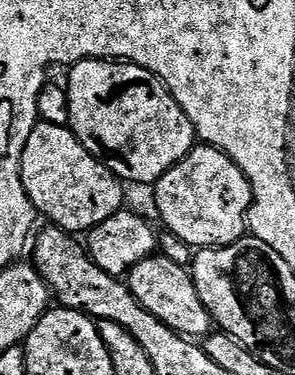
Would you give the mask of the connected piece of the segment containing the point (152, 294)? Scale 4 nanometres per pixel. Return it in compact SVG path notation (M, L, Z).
M154 254L143 262L139 262L127 273L127 286L131 290L131 294L135 294L135 298L143 306L143 310L155 314L155 318L159 318L159 322L163 322L179 335L186 338L205 338L214 331L214 320L209 316L202 299L199 298L192 271L171 262L171 258Z

